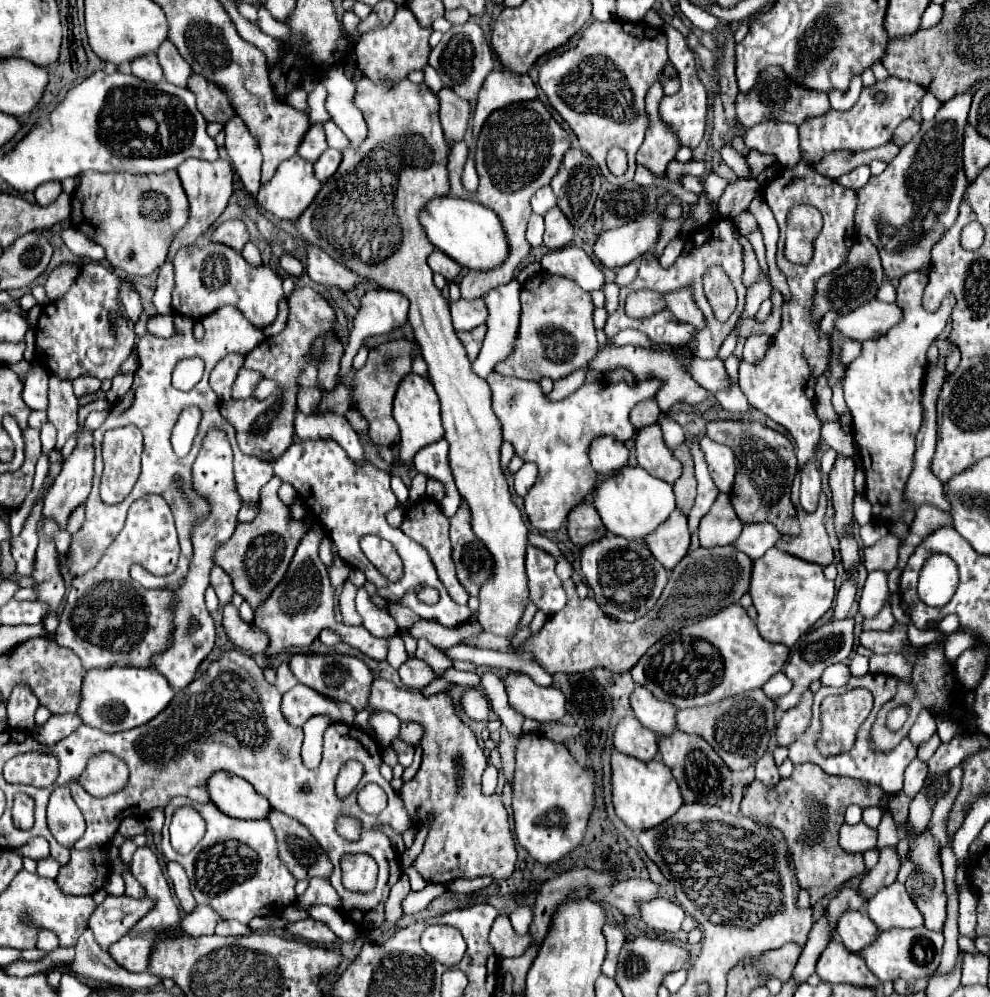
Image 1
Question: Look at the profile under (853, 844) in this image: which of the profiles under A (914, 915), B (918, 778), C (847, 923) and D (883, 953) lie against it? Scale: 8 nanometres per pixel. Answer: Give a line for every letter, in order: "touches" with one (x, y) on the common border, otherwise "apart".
A: apart
B: apart
C: apart
D: apart

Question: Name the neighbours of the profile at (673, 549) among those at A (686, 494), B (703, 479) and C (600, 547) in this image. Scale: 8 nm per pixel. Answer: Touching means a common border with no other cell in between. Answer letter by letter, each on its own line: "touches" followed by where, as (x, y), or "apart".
A: touches (681, 512)
B: touches (687, 526)
C: touches (655, 557)

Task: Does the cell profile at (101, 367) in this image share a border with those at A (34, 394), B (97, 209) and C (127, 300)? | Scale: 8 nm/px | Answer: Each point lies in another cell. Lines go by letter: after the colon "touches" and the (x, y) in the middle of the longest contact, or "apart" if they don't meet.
A: touches (41, 365)
B: touches (114, 268)
C: touches (123, 308)

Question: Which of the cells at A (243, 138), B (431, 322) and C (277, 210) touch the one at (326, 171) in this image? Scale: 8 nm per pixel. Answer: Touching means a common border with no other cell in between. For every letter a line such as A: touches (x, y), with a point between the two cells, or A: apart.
A: apart
B: touches (337, 170)
C: touches (315, 175)

